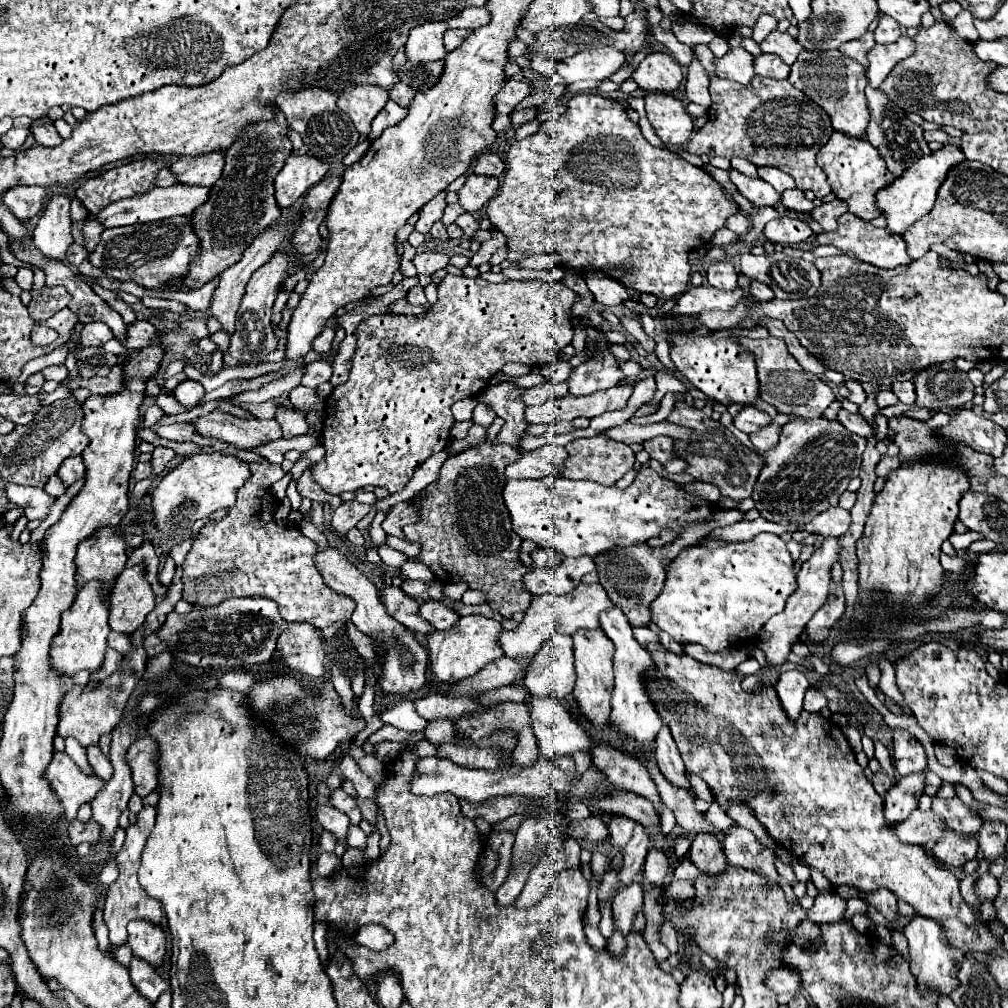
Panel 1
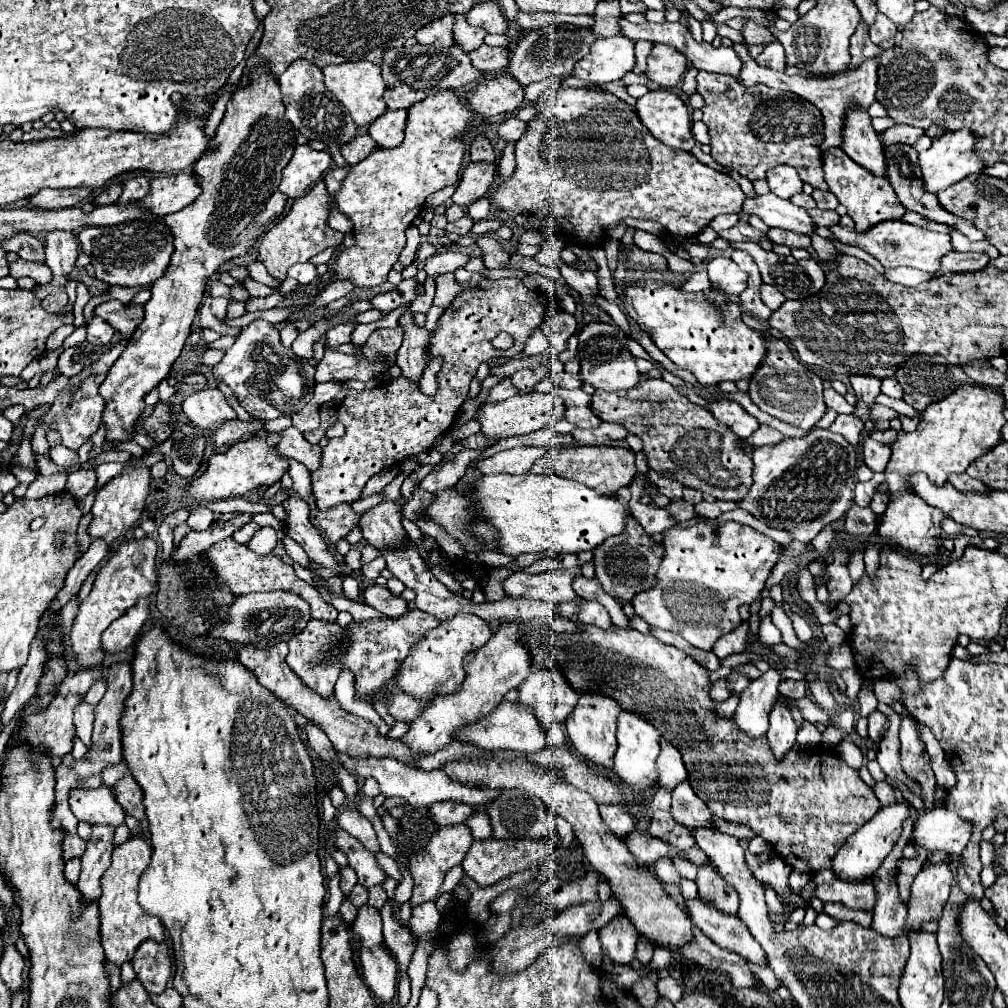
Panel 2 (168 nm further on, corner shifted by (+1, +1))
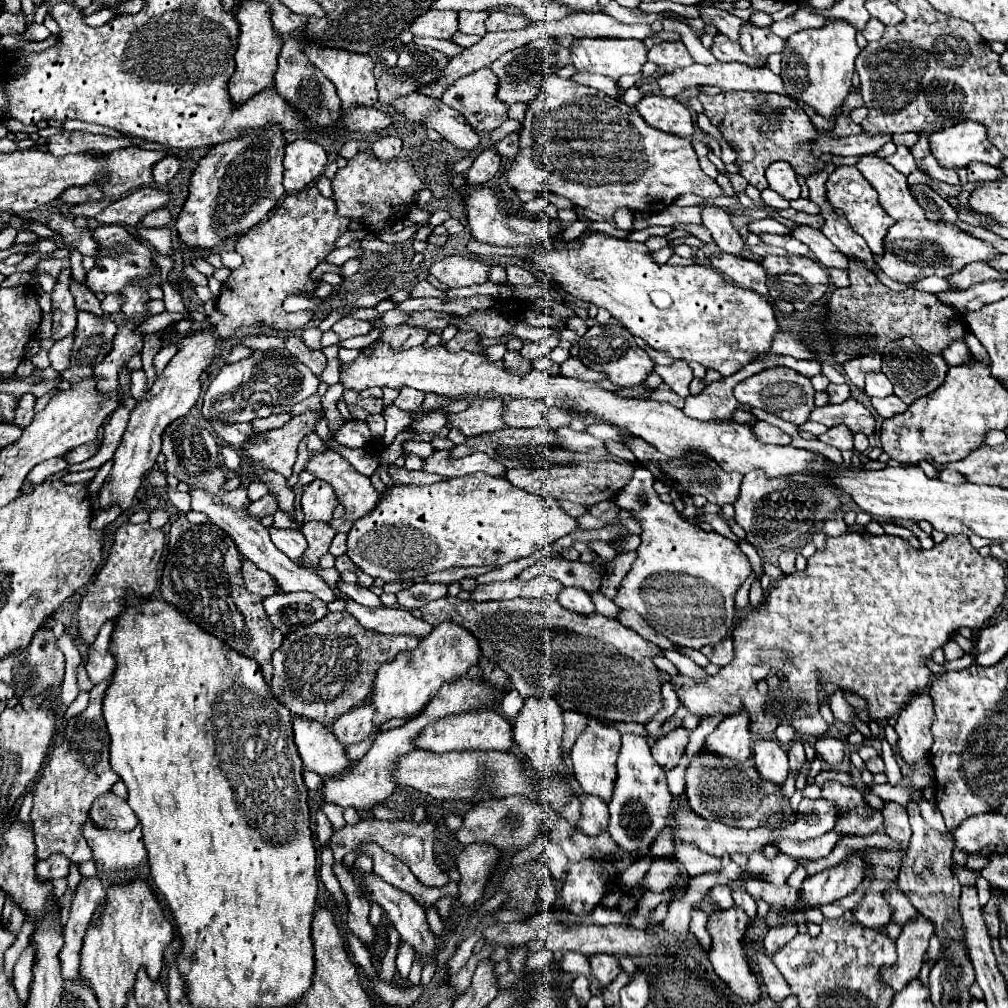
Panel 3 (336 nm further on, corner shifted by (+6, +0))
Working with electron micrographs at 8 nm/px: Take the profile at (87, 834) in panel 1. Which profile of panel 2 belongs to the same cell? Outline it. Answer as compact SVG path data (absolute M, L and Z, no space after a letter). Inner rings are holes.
M66 834L62 848L64 848L64 854L62 854L64 860L74 858L74 856L82 856L86 850L86 840L80 838L78 834Z

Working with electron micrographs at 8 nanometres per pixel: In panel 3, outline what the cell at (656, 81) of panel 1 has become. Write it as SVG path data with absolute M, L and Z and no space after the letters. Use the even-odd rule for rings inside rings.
M681 41L679 43L657 43L649 51L649 61L657 63L667 73L677 67L693 65L693 57L689 55L687 47Z

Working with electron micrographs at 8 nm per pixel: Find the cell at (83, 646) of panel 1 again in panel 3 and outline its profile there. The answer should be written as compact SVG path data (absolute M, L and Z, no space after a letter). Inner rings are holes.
M149 521L125 523L119 527L119 531L115 535L115 543L111 547L111 553L109 553L105 565L97 573L95 581L87 585L87 593L81 599L79 633L87 645L91 645L95 641L95 637L105 621L115 619L123 611L127 591L133 589L137 595L143 595L143 597L149 597L155 591L155 587L159 583L157 565L161 561L163 547L165 547L163 529L153 529L149 525Z

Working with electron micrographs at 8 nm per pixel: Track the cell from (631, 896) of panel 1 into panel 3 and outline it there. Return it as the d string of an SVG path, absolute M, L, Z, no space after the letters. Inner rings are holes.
M605 953L593 955L589 959L589 963L591 963L591 975L597 981L599 991L603 991L621 973L621 967L619 967L619 961L615 955L605 955Z

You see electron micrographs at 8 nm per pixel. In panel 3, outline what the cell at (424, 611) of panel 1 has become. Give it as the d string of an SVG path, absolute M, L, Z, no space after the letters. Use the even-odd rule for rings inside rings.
M347 611L327 613L319 623L285 635L281 647L273 653L273 677L269 685L273 689L273 695L291 711L291 715L313 719L323 725L333 725L335 719L339 719L343 713L359 707L365 701L365 697L371 693L371 685L379 665L391 663L401 651L415 649L415 645L419 645L417 637L383 635L371 629L363 629L359 621L355 621L355 617L351 617L351 613Z

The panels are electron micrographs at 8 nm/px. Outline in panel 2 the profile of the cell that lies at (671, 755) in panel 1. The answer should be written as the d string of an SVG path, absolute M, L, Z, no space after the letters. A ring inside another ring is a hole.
M688 780L680 782L672 790L672 816L678 824L682 824L686 828L712 826L708 806L694 794Z

